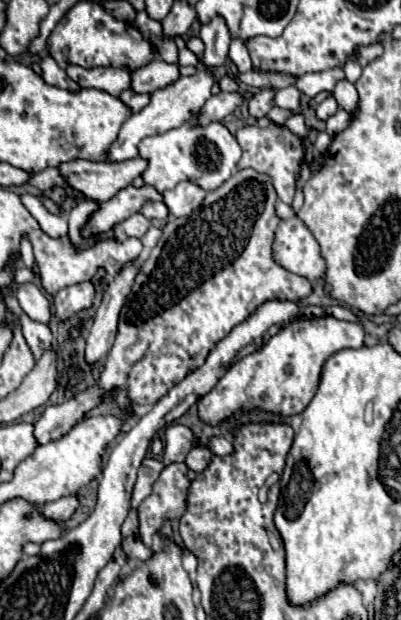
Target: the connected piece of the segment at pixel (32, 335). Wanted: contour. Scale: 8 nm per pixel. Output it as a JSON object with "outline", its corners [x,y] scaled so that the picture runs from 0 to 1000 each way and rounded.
{"outline":[[[50,508],[50,524],[60,534],[60,547],[85,573],[85,579],[100,579],[100,573],[125,560],[130,553],[130,537],[120,531],[115,521],[90,521],[80,515],[70,515],[70,508]]]}

